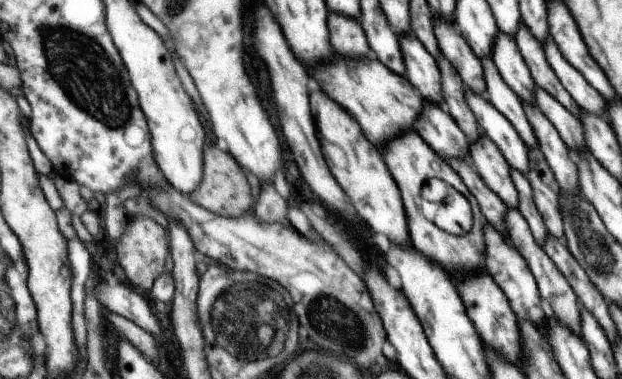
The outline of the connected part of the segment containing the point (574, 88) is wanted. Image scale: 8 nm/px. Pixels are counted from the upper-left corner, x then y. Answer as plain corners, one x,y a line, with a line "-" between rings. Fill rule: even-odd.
549,35
542,43
545,59
553,73
557,76
559,83
569,93
571,99
575,100
579,109
604,117
606,103
594,87
591,87
585,78
577,71
559,51
558,45

